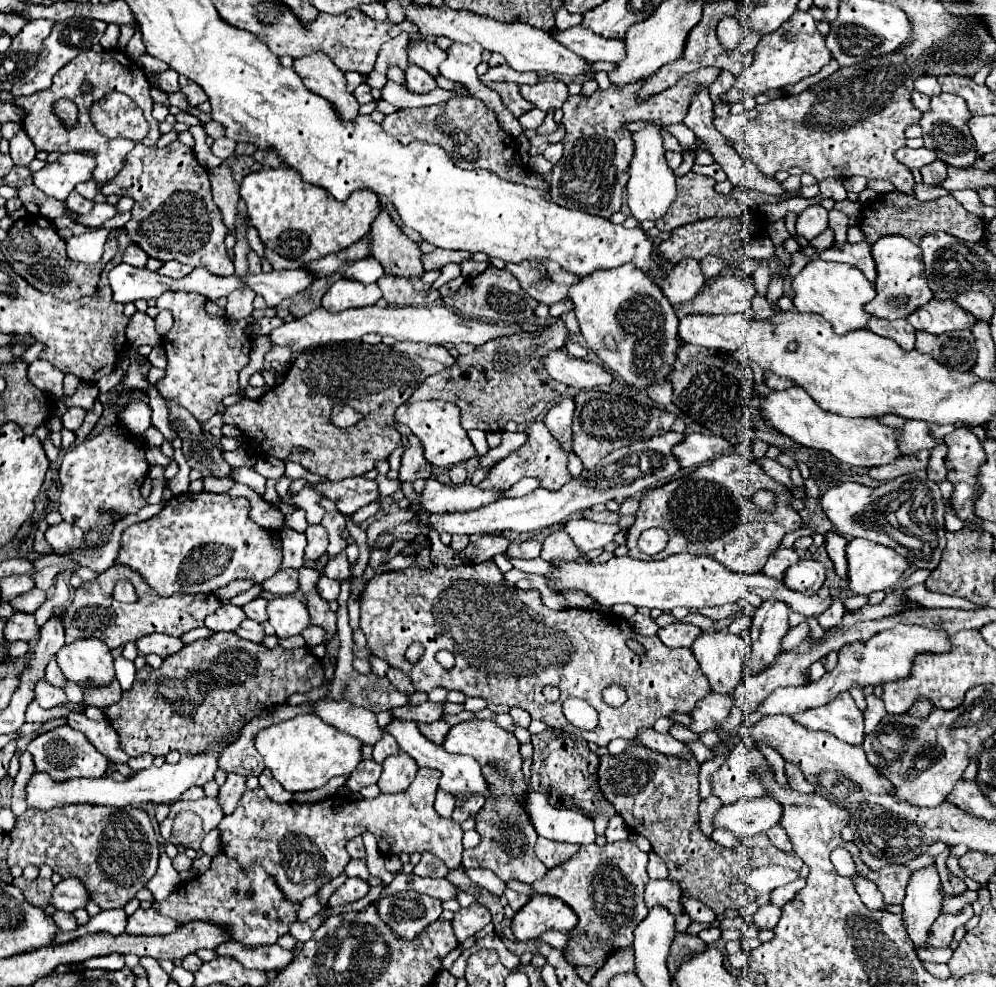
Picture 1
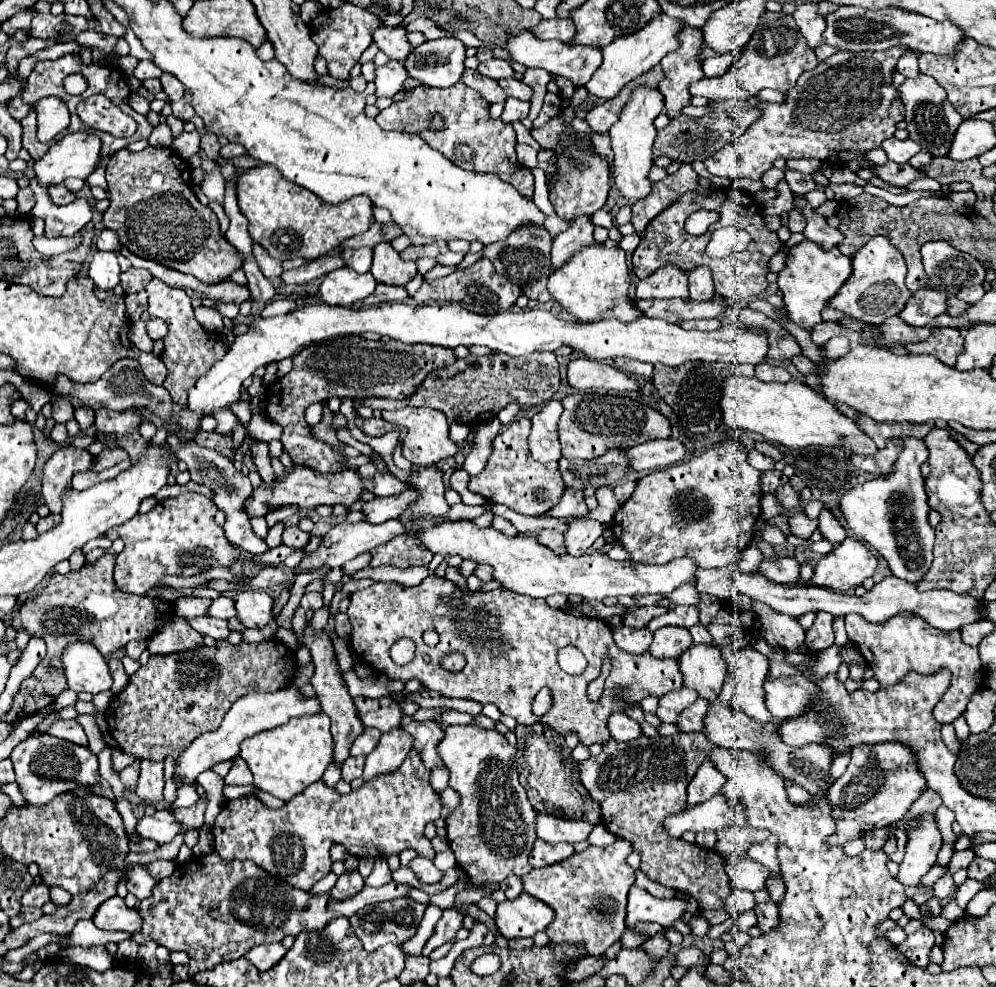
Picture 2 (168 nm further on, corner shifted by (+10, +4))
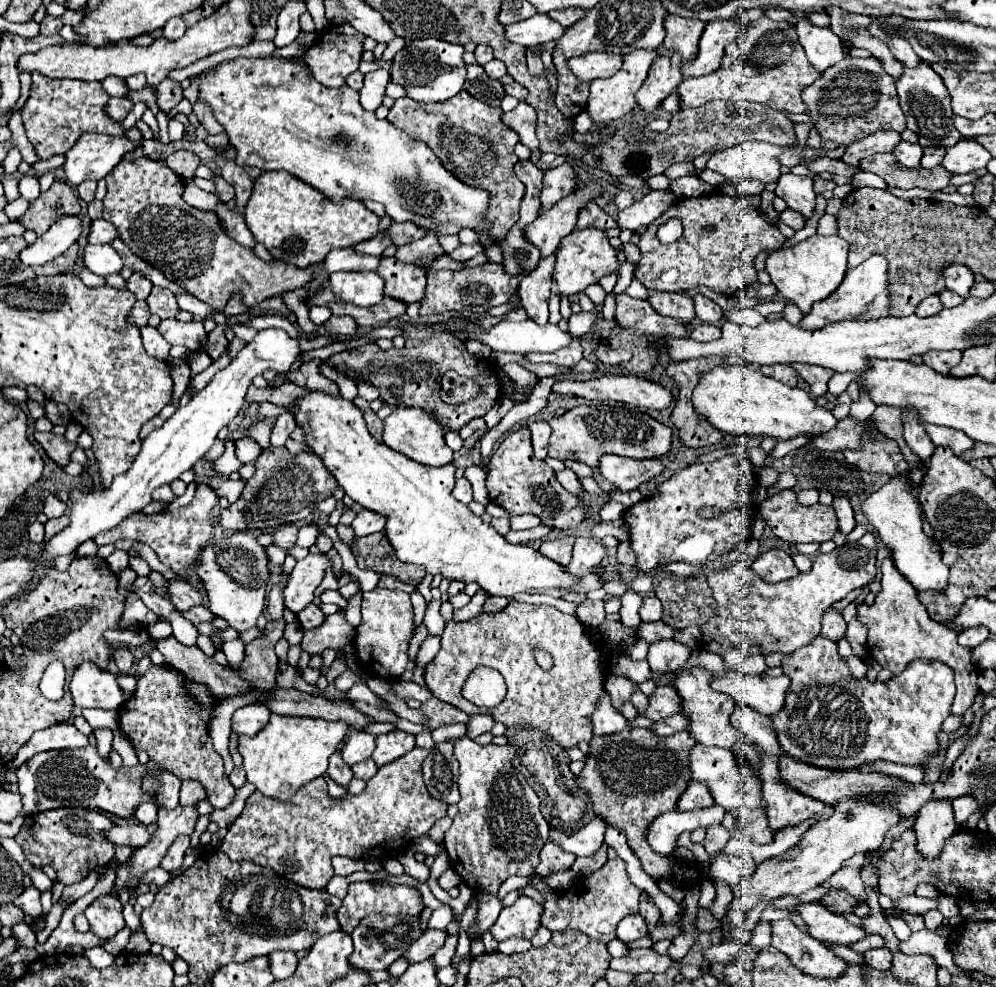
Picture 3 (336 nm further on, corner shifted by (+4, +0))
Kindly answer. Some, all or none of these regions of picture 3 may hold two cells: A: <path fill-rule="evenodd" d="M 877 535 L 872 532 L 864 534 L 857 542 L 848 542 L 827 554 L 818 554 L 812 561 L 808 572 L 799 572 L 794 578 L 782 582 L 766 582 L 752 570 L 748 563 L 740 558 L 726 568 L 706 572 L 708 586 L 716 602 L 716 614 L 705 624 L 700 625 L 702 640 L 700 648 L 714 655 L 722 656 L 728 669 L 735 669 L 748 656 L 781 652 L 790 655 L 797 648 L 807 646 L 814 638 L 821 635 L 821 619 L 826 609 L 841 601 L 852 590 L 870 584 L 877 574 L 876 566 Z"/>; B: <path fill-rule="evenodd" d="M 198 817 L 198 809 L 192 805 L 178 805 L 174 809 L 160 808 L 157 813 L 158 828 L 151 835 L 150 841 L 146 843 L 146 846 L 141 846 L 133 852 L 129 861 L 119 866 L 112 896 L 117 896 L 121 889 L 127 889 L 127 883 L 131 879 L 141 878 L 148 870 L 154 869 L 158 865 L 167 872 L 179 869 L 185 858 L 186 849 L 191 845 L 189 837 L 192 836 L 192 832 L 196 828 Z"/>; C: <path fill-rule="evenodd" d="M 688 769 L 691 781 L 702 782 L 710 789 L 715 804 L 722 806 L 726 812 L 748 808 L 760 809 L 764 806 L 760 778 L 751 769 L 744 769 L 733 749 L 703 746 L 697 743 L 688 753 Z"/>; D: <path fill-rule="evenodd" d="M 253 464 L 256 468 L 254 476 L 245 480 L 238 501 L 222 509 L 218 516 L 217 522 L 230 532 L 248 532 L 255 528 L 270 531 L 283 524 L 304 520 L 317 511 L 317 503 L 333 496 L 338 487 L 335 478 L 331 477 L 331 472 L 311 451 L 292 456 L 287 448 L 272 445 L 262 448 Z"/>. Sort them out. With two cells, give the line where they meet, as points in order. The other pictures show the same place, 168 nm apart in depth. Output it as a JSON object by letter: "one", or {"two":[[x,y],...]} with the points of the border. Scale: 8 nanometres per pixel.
{"A":"one","B":{"two":[[188,837],[179,836],[169,846],[159,865]]},"C":"one","D":"one"}

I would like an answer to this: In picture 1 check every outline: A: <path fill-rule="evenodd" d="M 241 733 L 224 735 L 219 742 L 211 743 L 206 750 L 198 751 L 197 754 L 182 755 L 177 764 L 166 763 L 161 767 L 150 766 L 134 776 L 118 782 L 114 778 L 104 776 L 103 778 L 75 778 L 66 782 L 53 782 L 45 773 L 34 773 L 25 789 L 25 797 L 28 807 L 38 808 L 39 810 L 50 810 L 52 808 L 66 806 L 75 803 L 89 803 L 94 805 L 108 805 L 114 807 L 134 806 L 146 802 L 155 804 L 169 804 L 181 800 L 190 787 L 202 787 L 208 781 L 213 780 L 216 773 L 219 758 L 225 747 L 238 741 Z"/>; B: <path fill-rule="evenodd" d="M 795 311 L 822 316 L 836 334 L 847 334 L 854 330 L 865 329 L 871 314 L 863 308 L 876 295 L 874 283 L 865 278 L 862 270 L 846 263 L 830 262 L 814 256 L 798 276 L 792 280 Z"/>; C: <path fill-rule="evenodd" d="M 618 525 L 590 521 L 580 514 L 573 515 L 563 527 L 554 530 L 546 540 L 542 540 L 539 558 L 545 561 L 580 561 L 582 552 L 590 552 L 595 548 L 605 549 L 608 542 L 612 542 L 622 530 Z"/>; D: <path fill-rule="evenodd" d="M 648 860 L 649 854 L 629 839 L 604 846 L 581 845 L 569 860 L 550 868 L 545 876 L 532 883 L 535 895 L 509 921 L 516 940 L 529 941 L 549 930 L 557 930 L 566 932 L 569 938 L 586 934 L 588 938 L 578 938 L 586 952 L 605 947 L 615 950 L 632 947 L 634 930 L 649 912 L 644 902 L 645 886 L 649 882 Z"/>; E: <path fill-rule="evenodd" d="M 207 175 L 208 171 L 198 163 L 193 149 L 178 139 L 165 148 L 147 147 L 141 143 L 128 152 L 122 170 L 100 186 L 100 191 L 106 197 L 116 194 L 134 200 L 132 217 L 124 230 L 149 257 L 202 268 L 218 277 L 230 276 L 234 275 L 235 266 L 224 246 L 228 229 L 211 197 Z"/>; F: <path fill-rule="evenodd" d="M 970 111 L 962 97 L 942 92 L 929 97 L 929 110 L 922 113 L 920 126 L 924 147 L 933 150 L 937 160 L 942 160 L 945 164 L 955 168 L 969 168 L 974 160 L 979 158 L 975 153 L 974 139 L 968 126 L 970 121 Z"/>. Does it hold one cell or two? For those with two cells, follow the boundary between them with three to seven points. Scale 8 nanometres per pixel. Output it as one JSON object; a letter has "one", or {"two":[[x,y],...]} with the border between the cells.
{"A":"one","B":"one","C":{"two":[[563,527],[573,544],[581,552]]},"D":{"two":[[535,894],[553,896],[561,900],[572,910],[577,921],[567,933]]},"E":"one","F":"one"}

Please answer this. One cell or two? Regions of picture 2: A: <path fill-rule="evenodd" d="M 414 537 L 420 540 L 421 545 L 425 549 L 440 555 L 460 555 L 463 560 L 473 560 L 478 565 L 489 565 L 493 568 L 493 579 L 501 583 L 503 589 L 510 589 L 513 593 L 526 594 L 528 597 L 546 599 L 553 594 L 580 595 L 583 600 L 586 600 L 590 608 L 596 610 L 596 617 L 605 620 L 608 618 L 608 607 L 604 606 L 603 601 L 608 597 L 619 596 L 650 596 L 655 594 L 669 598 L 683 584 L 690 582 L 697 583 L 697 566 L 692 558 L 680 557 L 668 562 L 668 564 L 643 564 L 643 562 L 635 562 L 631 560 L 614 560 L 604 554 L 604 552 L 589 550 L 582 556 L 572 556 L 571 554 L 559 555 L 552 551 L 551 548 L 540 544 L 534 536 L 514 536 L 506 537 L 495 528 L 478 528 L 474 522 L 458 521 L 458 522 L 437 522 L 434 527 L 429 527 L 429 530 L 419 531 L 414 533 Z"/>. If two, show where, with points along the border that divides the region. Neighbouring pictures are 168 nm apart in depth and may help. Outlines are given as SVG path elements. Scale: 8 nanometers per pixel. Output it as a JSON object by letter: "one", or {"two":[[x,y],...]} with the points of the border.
{"A":"one"}

